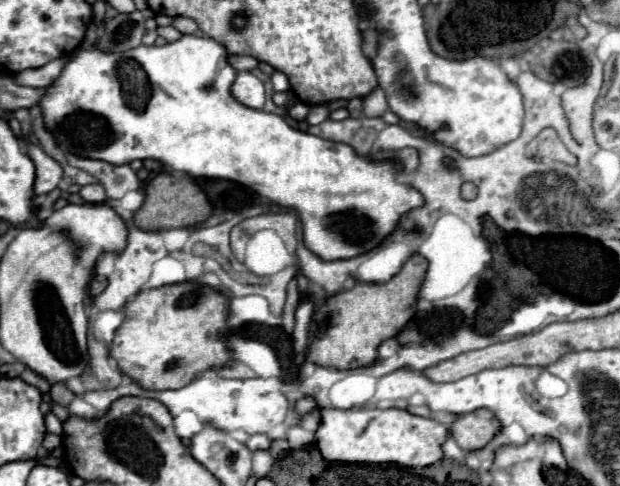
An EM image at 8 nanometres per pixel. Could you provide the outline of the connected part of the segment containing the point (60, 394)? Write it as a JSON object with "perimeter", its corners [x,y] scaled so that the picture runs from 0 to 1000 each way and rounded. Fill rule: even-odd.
{"perimeter":[[[87,792],[81,800],[81,817],[84,817],[84,825],[90,825],[97,833],[110,833],[119,821],[119,809],[110,805],[103,792]]]}

